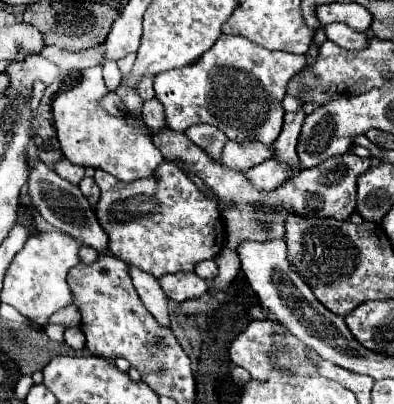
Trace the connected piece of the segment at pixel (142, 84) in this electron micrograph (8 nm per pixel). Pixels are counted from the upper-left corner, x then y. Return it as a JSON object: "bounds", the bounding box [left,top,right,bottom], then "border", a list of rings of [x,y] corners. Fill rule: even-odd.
{"bounds":[137,76,155,100],"border":[[[143,76],[143,78],[139,78],[137,92],[139,92],[141,100],[149,100],[149,98],[154,98],[155,92],[153,88],[153,76]]]}

